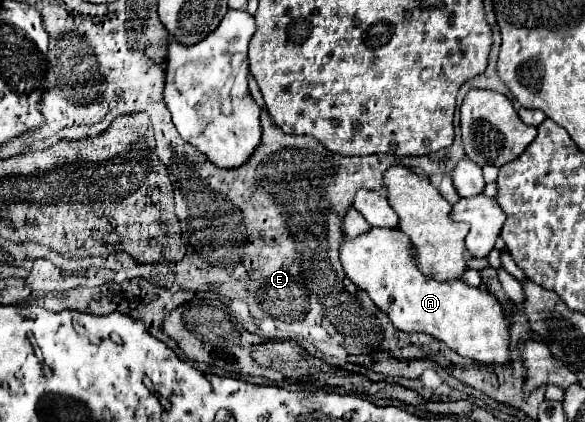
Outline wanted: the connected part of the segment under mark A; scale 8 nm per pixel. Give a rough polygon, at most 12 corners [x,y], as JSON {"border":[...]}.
{"border":[[399,229],[343,235],[339,259],[399,331],[505,365],[499,301],[411,267]]}

